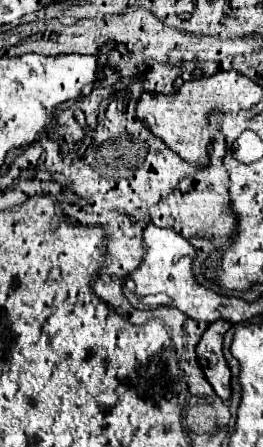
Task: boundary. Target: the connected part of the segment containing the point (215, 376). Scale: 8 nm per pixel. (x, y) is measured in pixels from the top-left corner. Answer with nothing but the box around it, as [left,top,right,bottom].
[196,319,230,399]

